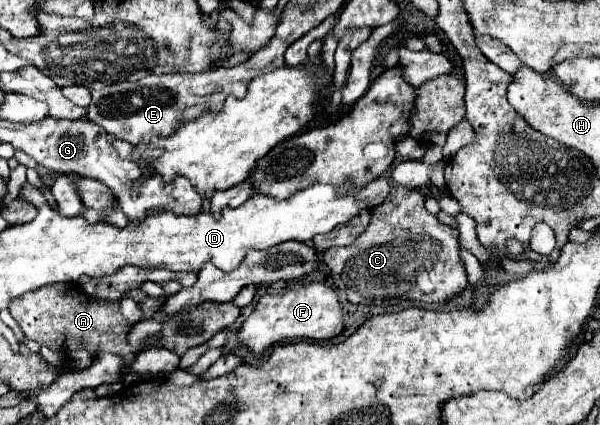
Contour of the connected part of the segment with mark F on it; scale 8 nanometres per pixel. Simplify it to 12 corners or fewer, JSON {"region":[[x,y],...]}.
{"region":[[320,282],[260,296],[238,342],[280,340],[342,332],[338,294]]}

